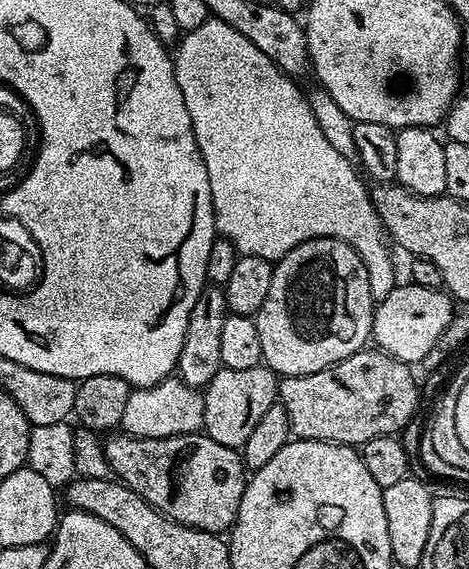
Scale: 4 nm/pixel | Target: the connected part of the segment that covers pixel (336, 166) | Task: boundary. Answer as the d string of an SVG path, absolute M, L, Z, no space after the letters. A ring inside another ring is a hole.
M206 18L196 26L192 32L184 31L181 39L178 41L177 47L174 49L173 59L175 61L175 77L177 78L177 86L181 86L181 98L185 98L185 110L189 110L189 118L193 126L193 134L197 138L197 146L201 150L201 158L205 162L205 170L209 174L209 190L211 191L211 201L213 202L213 210L215 211L215 231L222 239L227 240L235 247L236 252L240 256L256 256L257 258L265 258L272 262L279 260L285 254L289 254L289 250L293 250L293 246L297 246L306 240L313 238L337 238L341 242L345 242L349 246L353 246L353 250L357 250L357 254L367 252L365 244L367 244L367 203L371 200L371 193L368 185L365 183L364 177L357 171L356 165L350 160L341 158L341 154L337 154L337 150L333 150L333 146L329 146L329 141L326 140L325 134L321 134L321 126L317 126L317 118L313 118L313 110L309 110L309 102L305 95L304 89L298 88L296 81L290 76L286 76L270 58L265 54L261 54L261 50L257 50L257 46L253 46L253 42L249 42L249 38L245 38L241 34L237 34L237 30L233 30L233 26L229 26L223 20L214 18Z

